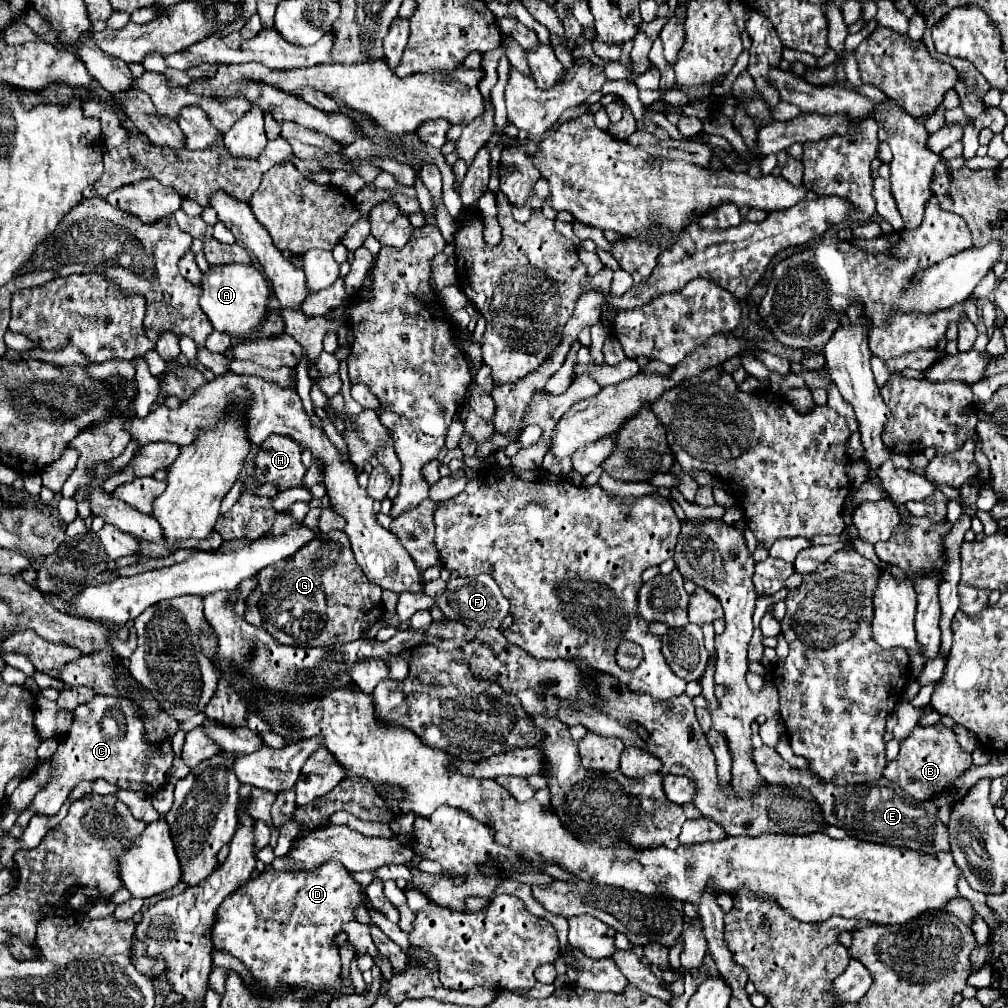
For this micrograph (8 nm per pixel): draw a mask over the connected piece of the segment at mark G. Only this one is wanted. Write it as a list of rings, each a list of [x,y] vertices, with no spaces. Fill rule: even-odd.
[[[343,530],[317,534],[293,558],[267,566],[255,578],[261,590],[259,610],[265,616],[265,630],[279,644],[333,646],[353,642],[363,638],[385,614],[381,588],[369,582],[357,566]]]

